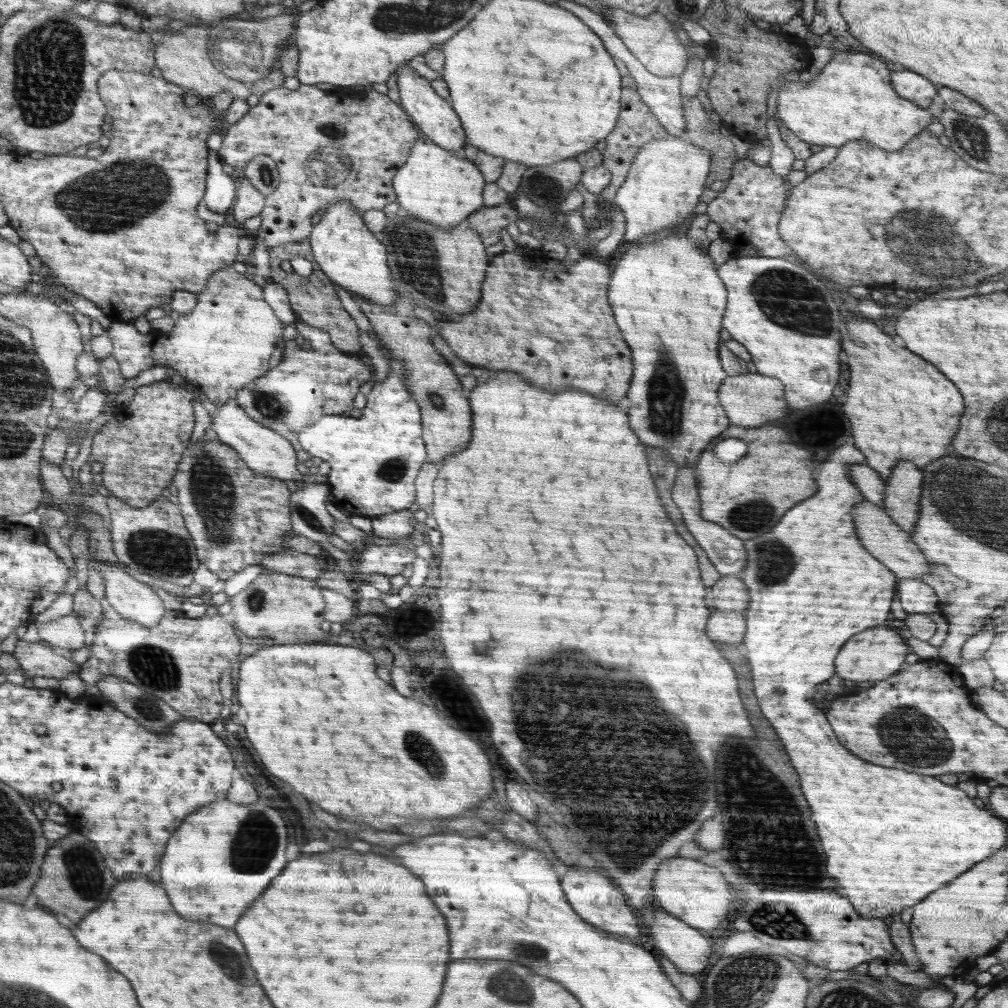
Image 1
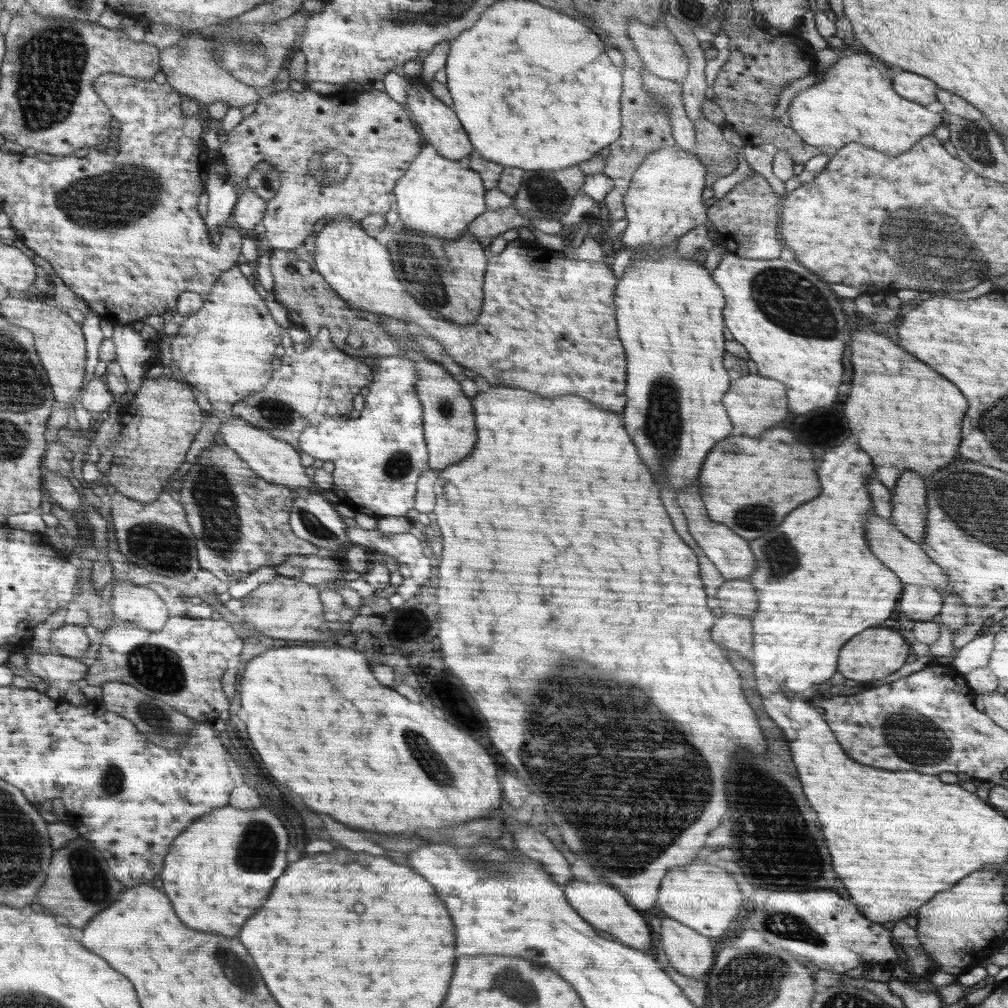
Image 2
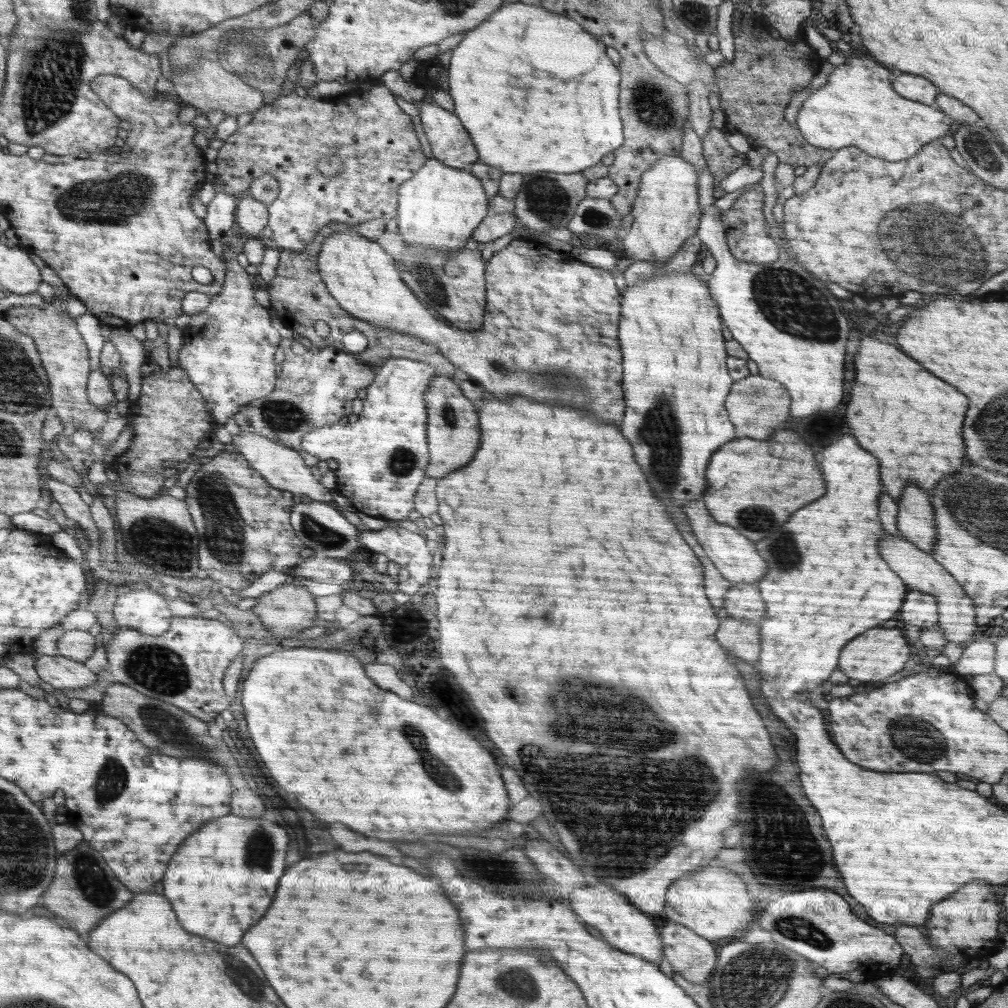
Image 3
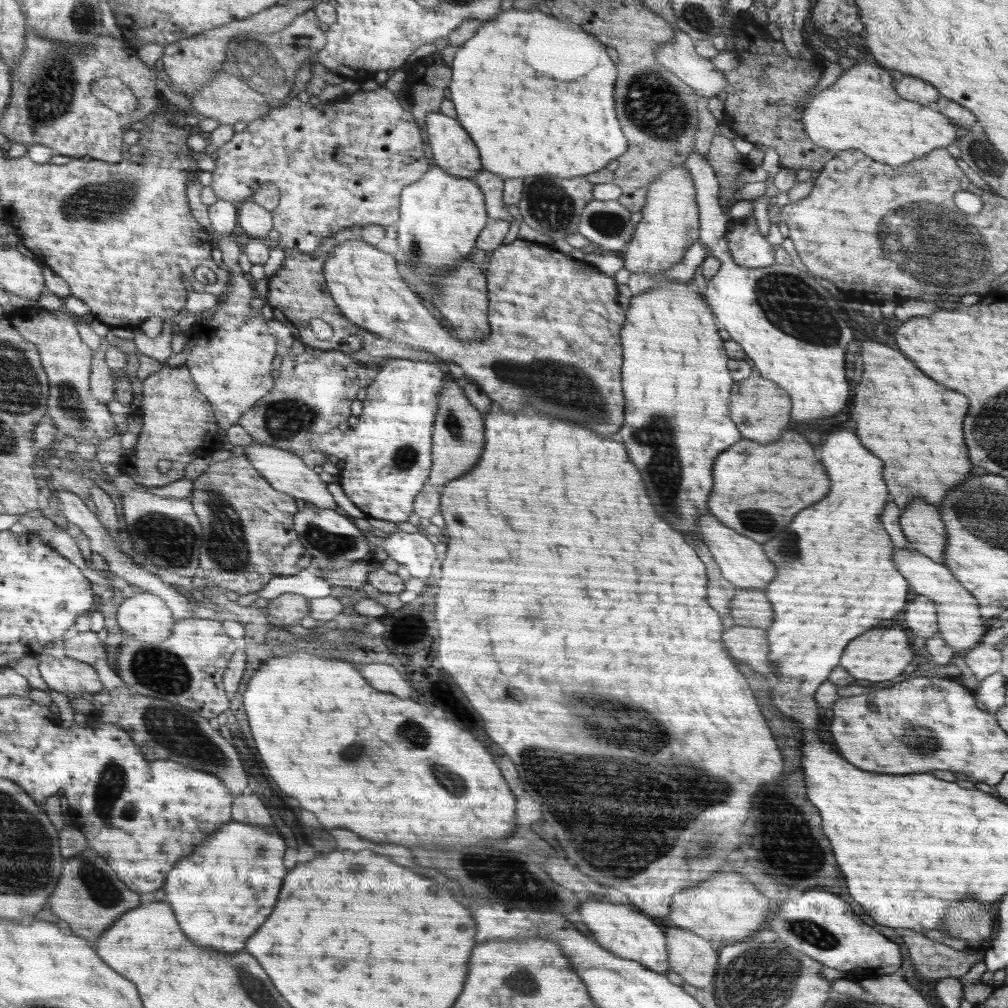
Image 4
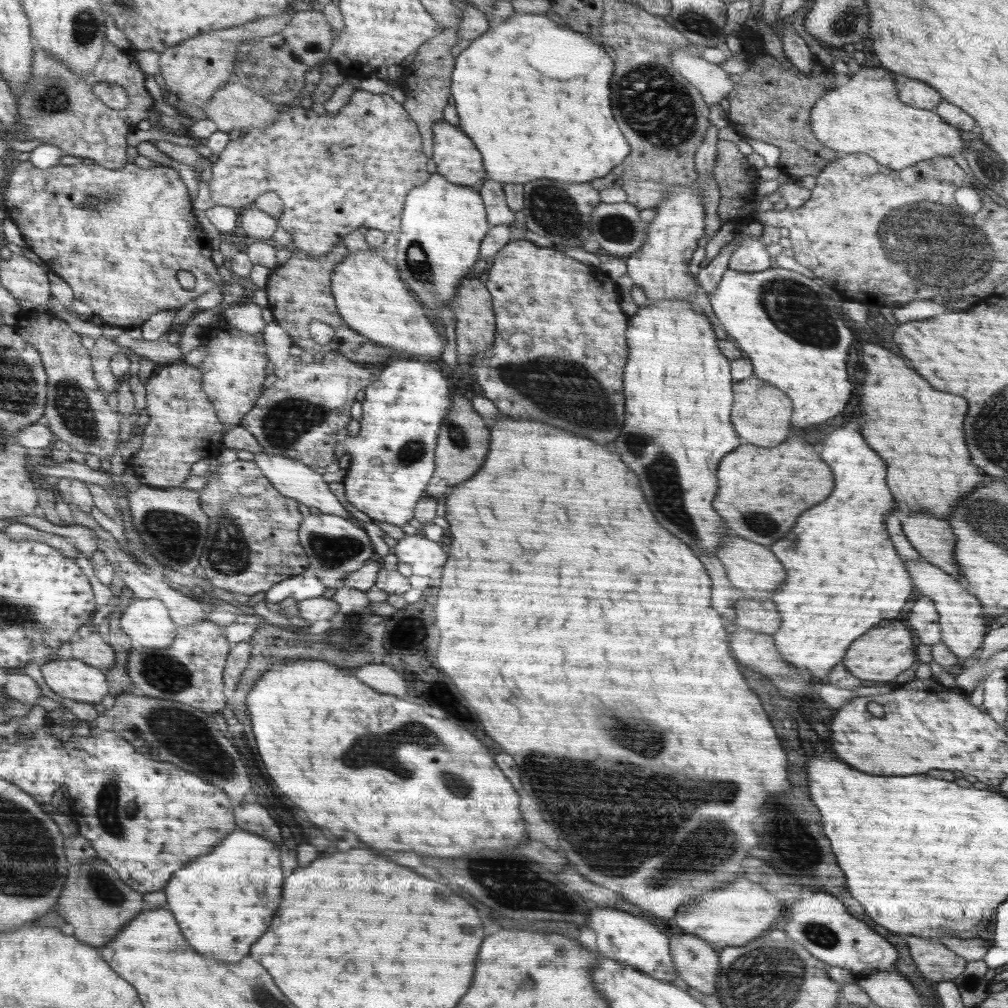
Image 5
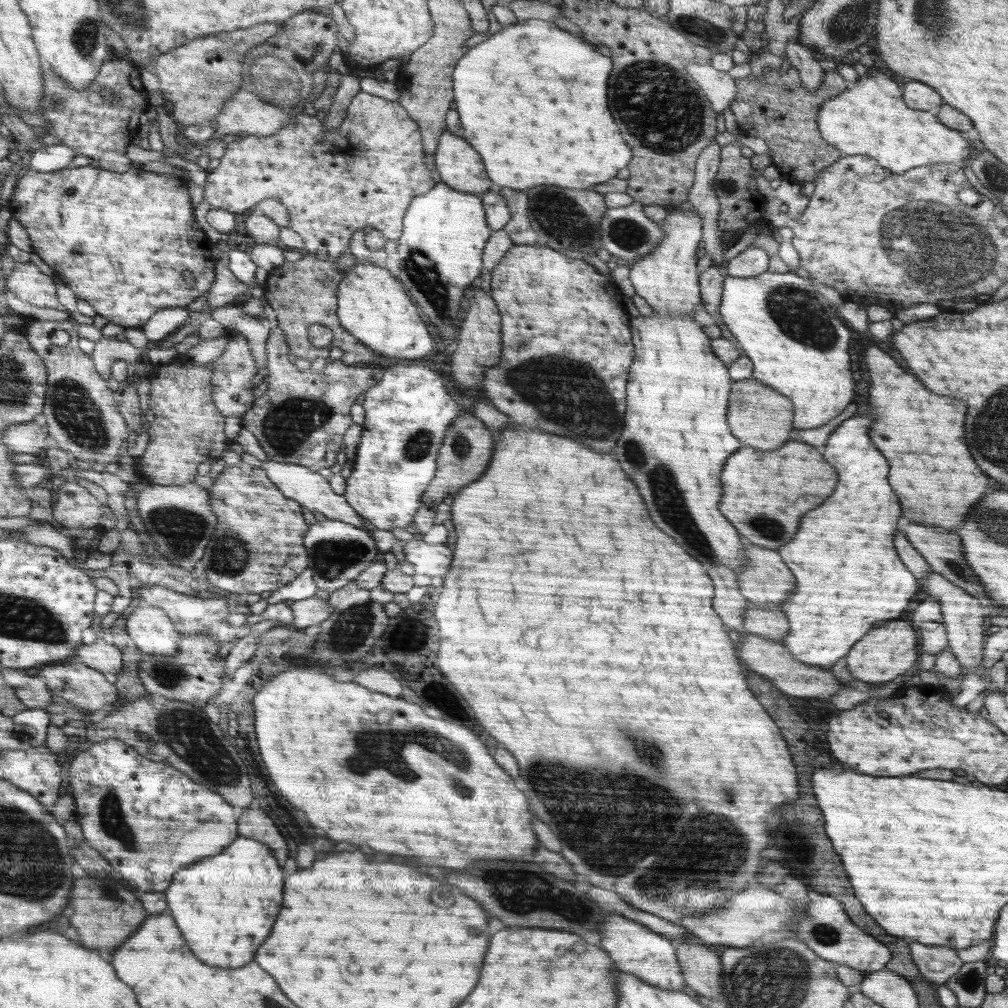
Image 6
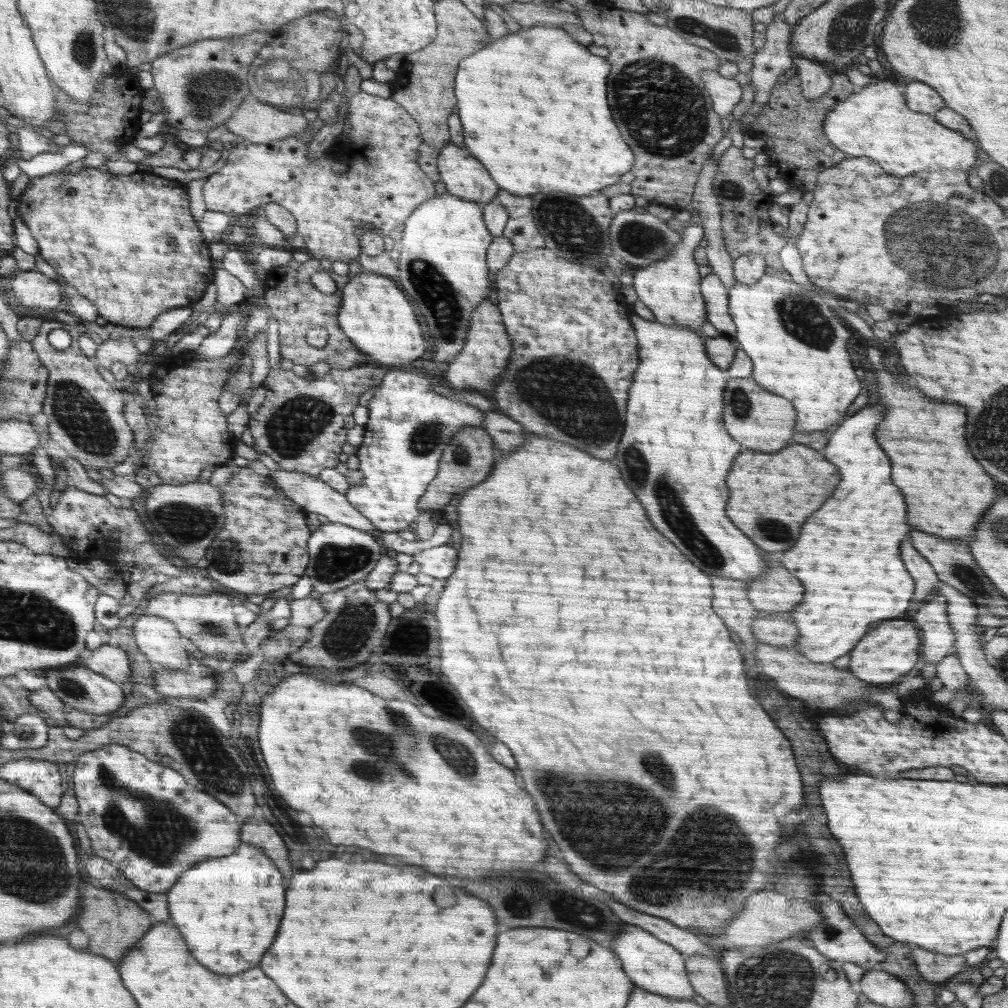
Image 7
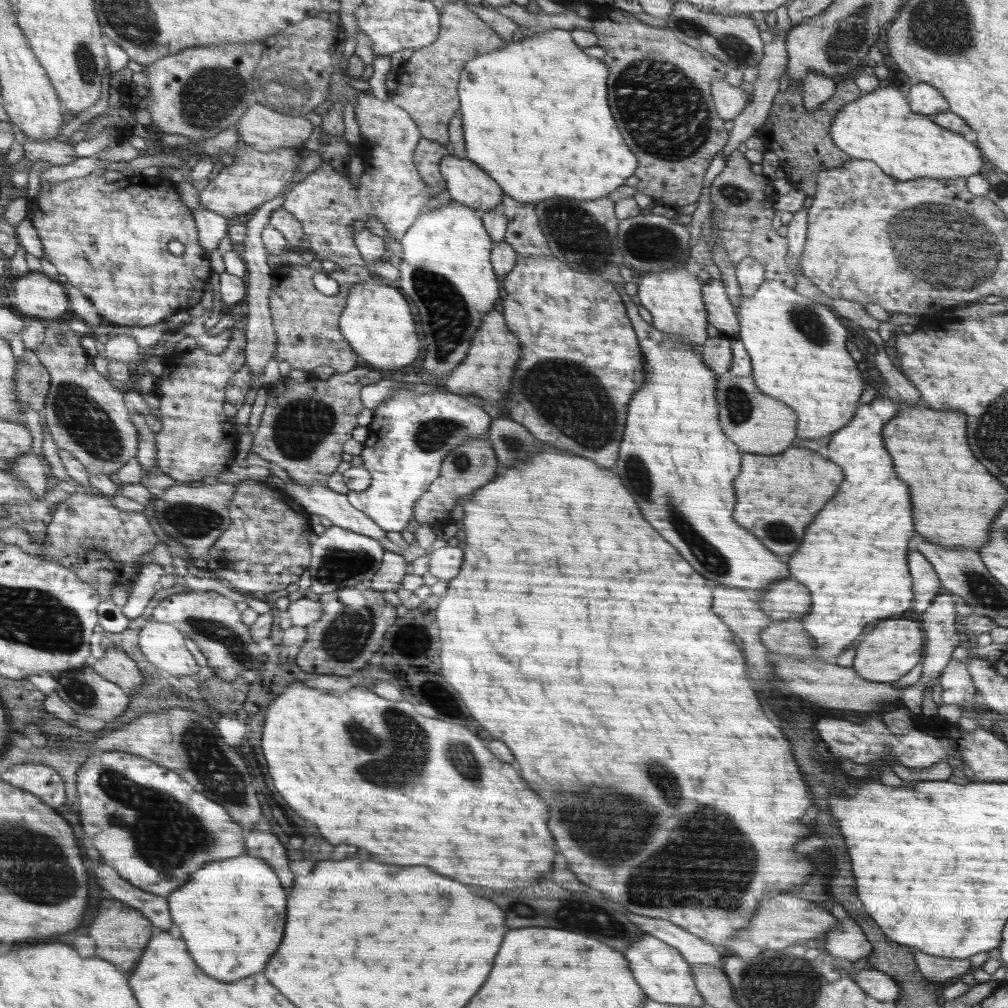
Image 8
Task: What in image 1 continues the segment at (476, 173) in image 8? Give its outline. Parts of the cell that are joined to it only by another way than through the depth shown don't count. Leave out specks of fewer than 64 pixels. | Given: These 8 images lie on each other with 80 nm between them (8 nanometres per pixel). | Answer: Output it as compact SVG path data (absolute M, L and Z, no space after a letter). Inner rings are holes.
M407 64L402 65L402 72L396 75L396 86L398 86L400 102L407 109L408 116L420 126L420 130L424 132L425 136L447 150L460 152L467 142L467 135L464 132L462 122L459 120L458 113L450 101L442 99L436 94L431 88L430 82L419 76Z

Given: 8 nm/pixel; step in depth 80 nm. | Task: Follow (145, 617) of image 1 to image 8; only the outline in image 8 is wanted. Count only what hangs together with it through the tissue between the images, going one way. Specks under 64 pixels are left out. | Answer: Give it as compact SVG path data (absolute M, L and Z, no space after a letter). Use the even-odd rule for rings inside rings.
M150 619L140 630L143 655L163 674L173 677L199 675L203 668L184 645L185 637L173 624Z

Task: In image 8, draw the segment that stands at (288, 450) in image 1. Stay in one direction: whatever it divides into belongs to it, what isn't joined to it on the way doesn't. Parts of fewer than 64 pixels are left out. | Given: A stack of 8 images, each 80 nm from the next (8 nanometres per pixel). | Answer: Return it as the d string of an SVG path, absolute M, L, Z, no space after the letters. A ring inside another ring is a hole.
M293 478L285 484L285 492L299 505L302 505L308 512L312 512L312 514L317 514L319 516L325 516L328 520L331 520L334 525L339 526L340 528L345 528L346 530L351 530L352 532L358 532L374 538L374 540L380 543L385 551L395 552L396 554L403 556L407 561L413 561L428 553L425 549L418 547L416 542L410 544L410 548L400 548L400 546L396 546L394 542L390 542L386 537L386 531L382 529L379 524L376 524L376 521L372 520L372 517L369 517L365 512L360 512L360 509L357 509L355 505L352 505L351 501L348 500L348 496L344 493L334 492L331 488L322 486L321 484L302 486L299 482L293 480Z

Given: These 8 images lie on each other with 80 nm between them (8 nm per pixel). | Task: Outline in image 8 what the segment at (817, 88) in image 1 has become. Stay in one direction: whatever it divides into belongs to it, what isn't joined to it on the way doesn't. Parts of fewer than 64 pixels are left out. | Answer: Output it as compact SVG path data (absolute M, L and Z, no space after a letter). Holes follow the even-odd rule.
M886 82L870 94L864 93L858 101L844 106L839 114L834 116L834 121L830 125L830 137L837 147L849 154L850 158L871 160L882 169L884 174L902 182L921 176L924 178L969 177L973 174L980 174L982 164L985 161L976 143L966 140L956 132L942 128L928 116L912 112L908 98L903 95L903 92L892 84L886 84Z

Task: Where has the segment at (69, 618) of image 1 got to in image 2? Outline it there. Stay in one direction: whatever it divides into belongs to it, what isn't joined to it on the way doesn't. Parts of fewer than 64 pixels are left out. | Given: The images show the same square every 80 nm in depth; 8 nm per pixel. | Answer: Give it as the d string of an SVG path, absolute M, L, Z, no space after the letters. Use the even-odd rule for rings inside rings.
M66 623L51 632L51 640L60 655L77 659L84 656L91 643L84 628Z

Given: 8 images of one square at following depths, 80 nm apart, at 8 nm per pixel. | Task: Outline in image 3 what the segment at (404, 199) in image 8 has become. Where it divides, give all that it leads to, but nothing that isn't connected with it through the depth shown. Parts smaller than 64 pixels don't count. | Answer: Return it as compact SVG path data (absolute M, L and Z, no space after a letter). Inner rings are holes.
M383 85L363 88L360 98L352 96L344 105L335 98L301 98L295 93L284 97L271 96L259 111L253 113L253 117L249 124L217 144L217 164L221 173L213 176L211 181L215 190L240 197L247 194L251 183L265 172L275 176L283 187L280 200L270 208L270 227L274 232L267 243L279 250L303 251L320 234L320 229L330 223L336 227L353 226L376 218L390 223L398 214L399 187L416 175L427 161L410 115L398 108L394 94ZM332 156L344 158L346 182L330 182L318 172L318 162Z

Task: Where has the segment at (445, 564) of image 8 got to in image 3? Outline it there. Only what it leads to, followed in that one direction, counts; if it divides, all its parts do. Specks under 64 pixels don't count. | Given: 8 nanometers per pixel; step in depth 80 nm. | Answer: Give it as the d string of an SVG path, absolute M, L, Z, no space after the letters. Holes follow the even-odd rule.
M386 527L380 531L359 531L357 537L358 542L366 551L385 554L389 560L396 562L400 567L403 565L408 570L410 577L421 586L434 581L433 552L428 549L427 540L422 532L414 533L402 527Z

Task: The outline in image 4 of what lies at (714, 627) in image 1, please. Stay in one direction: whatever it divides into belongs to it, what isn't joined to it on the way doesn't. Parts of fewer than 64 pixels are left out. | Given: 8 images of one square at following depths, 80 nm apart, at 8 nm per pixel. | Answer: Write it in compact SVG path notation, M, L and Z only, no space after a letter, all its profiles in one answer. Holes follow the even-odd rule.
M735 624L723 632L721 637L732 658L750 664L760 674L774 674L768 658L769 642L764 629Z

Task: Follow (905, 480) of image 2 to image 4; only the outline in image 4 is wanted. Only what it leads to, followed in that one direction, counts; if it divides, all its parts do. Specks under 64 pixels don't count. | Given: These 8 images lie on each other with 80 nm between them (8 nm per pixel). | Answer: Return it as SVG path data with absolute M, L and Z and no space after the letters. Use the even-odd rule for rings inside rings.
M914 500L900 518L900 528L909 547L928 556L932 561L944 564L946 529L940 512L924 500Z

